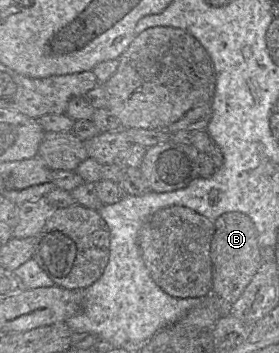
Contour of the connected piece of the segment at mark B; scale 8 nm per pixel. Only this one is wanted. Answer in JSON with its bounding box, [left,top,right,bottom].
[210,212,262,303]

